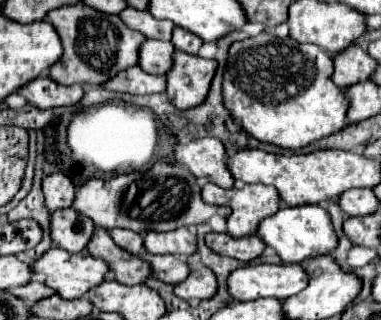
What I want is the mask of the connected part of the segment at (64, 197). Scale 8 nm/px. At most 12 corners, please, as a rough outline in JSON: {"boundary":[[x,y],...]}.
{"boundary":[[66,174],[44,176],[50,212],[72,206],[76,188]]}

